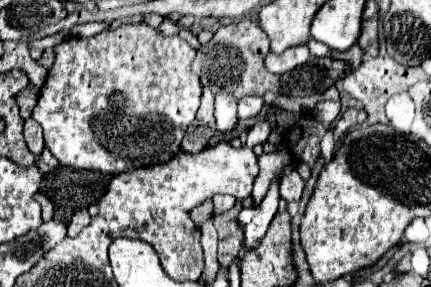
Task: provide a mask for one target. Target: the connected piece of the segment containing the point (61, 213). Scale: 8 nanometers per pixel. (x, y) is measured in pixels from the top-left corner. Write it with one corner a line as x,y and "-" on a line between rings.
60,166
52,174
44,176
40,192
52,198
56,210
54,220
70,224
70,218
76,210
96,204
106,192
112,176
100,172
84,172

